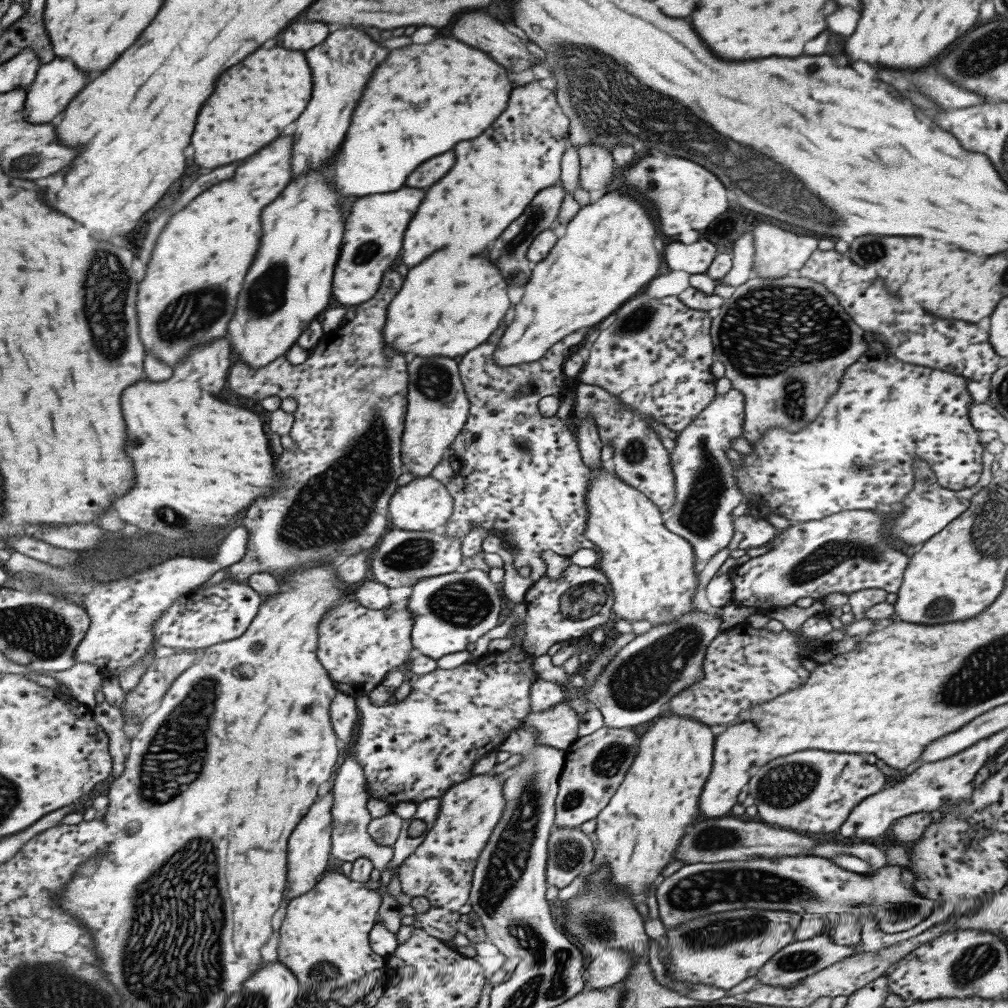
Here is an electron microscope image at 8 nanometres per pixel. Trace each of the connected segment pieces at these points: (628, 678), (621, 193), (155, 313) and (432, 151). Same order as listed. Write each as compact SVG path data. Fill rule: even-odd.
M693 610L673 621L660 625L652 624L651 629L641 635L635 635L627 644L617 650L617 654L603 666L599 678L591 686L577 688L577 692L595 706L601 713L603 726L607 728L627 729L637 724L647 723L656 718L659 708L675 696L679 690L703 678L703 654L707 645L717 636L721 618L717 615Z
M609 187L597 201L579 208L566 223L563 236L557 238L547 256L532 265L529 280L523 286L521 302L513 306L513 320L507 324L503 336L491 353L497 366L523 365L539 360L549 350L549 346L559 342L559 339L580 329L590 331L623 303L642 292L641 288L646 287L657 274L659 258L653 246L655 226L647 216L647 210L631 195L623 188Z
M233 180L219 182L207 188L169 218L169 222L159 232L157 242L153 244L145 276L137 286L135 312L139 340L143 342L147 354L155 356L159 362L171 368L187 356L185 350L225 336L225 328L235 310L235 300L241 290L243 276L247 274L247 268L253 260L259 238L263 236L263 232L267 232L267 228L259 226L259 212L269 204L261 206L261 202L255 202L255 198L251 198L251 186L247 186L247 182L236 182L236 188L231 186L231 182Z
M437 38L431 44L411 44L389 52L389 56L373 70L349 128L339 146L351 146L351 166L339 174L339 186L347 196L383 194L399 190L405 178L425 160L451 150L459 140L471 140L493 123L505 109L513 86L507 78L511 74L493 64L489 56L453 38Z

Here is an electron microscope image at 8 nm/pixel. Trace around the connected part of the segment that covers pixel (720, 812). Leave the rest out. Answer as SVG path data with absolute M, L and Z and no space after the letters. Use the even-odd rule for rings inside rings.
M735 724L727 728L723 734L715 736L713 742L711 772L707 776L707 782L703 784L703 790L699 793L698 812L702 818L719 818L730 815L731 809L737 801L737 794L747 784L747 771L752 766L753 742L755 742L757 730L753 724Z

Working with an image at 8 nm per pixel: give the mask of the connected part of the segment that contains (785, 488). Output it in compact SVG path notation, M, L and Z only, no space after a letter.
M865 352L853 364L847 366L839 378L839 386L827 403L816 416L813 422L809 422L807 426L803 426L801 430L795 432L787 432L783 428L771 428L757 442L751 444L751 451L741 458L738 464L733 463L733 477L737 481L737 487L743 493L742 503L750 507L754 511L755 506L767 505L769 513L784 516L791 522L800 523L810 520L819 520L820 518L839 513L845 510L874 510L877 508L886 508L889 504L902 502L904 496L913 487L913 465L911 459L921 460L931 468L932 479L939 486L947 490L963 490L973 486L981 474L981 460L983 446L978 441L977 431L971 427L969 421L969 407L972 404L972 396L967 391L967 380L956 374L951 374L944 370L933 369L926 366L914 365L897 360L893 355L884 352Z

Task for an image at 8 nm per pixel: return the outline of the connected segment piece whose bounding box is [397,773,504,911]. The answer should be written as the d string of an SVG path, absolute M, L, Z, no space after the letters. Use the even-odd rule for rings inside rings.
M490 773L473 775L468 780L453 785L442 793L439 798L439 813L433 826L424 834L423 840L417 845L417 848L398 866L397 880L401 892L405 896L409 896L409 898L423 896L428 900L431 908L445 908L450 911L456 911L468 902L472 870L504 808L503 785L495 780L495 776L497 775Z

